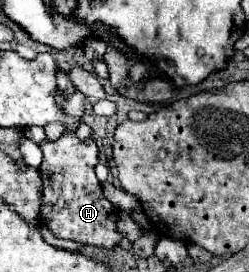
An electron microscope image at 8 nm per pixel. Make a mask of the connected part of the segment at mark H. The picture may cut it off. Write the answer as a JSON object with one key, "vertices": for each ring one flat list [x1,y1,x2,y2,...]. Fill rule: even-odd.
{"vertices":[[73,129,57,141,43,139,39,143,43,149,43,163,39,167,43,179,41,191,41,223,59,239,73,239,83,245,113,247,121,241,121,233,115,231,115,207,105,199,99,179,95,177,95,165,99,163,99,147,93,139,79,139]]}

